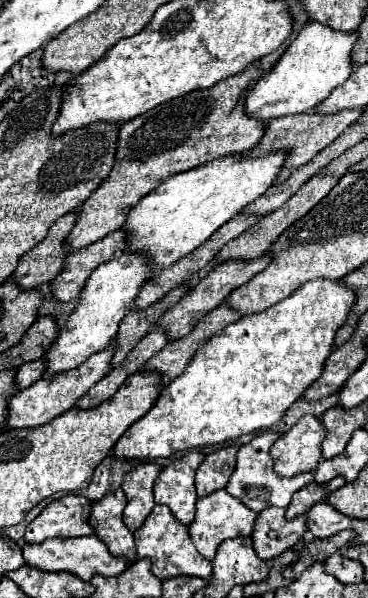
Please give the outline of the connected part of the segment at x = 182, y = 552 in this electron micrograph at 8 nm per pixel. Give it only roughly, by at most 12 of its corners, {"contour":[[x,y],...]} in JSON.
{"contour":[[155,505],[135,531],[161,581],[211,577],[187,527]]}

